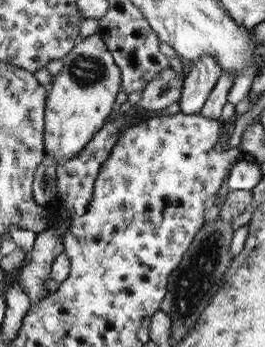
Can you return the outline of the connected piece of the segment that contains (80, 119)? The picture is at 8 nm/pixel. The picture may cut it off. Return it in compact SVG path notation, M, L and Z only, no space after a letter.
M96 33L80 38L73 51L63 57L63 68L47 87L44 149L58 164L78 156L93 138L105 128L106 117L114 107L120 87L120 66L114 61L104 38Z

